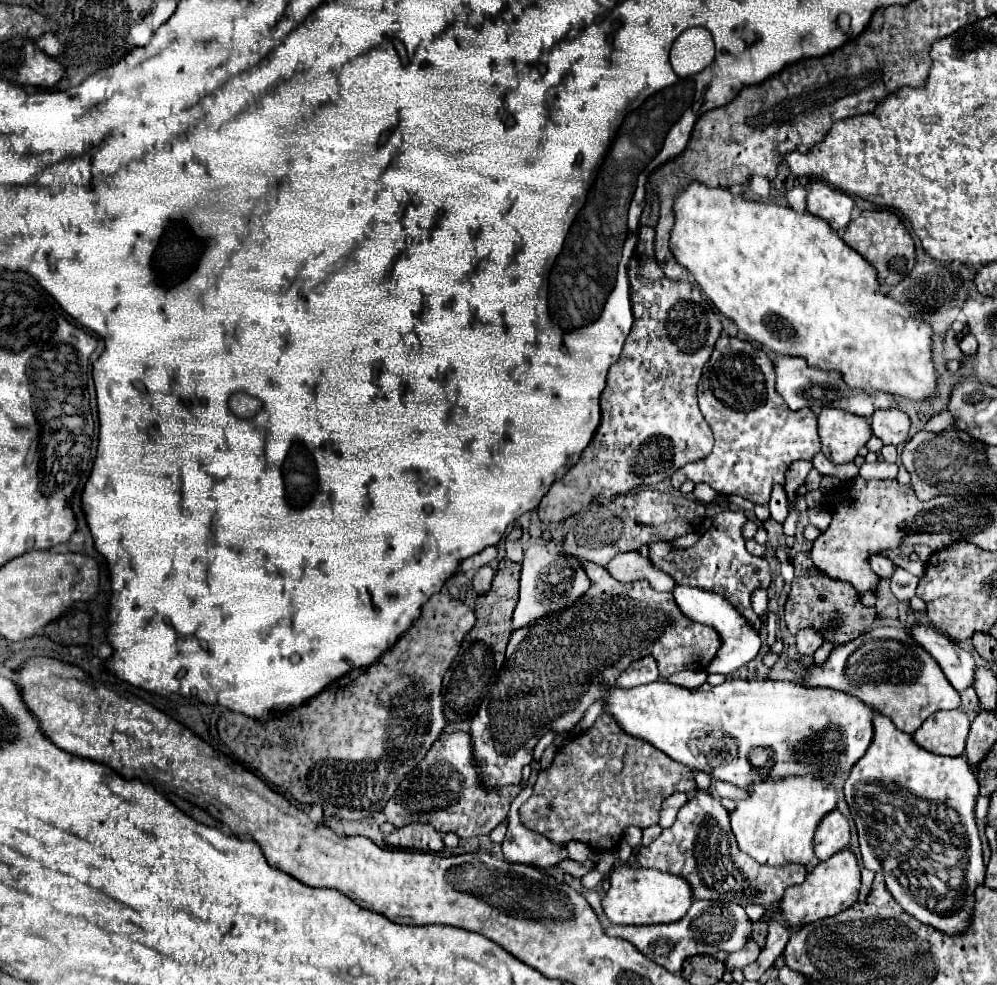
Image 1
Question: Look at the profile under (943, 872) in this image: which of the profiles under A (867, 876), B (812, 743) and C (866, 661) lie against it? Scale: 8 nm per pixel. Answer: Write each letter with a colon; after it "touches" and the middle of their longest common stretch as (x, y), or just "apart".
A: touches (870, 870)
B: touches (868, 745)
C: touches (893, 723)

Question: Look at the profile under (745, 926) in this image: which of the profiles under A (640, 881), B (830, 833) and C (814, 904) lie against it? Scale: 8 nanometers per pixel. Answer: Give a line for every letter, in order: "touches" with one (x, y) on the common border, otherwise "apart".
A: touches (656, 923)
B: apart
C: apart

